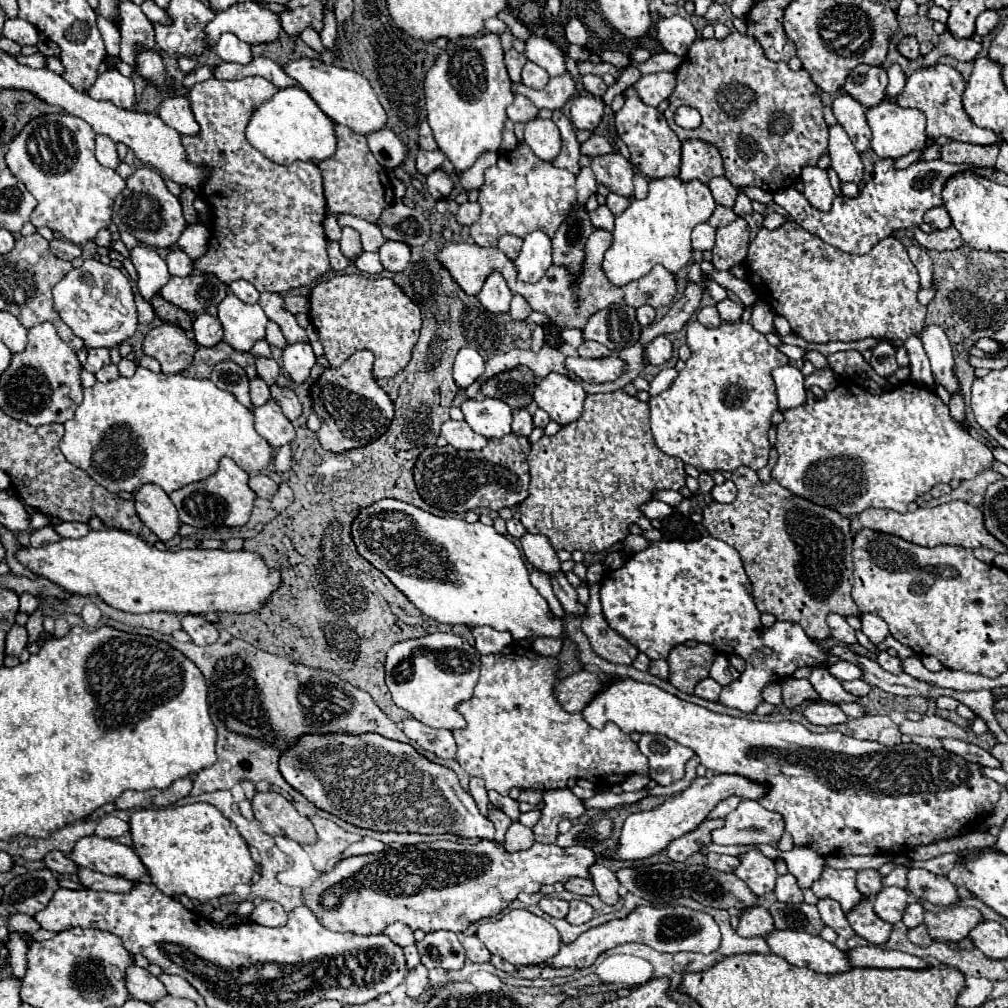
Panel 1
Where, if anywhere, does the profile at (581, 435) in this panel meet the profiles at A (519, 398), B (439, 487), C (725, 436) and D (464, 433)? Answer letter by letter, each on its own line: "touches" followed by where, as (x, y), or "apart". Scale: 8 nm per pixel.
A: apart
B: touches (528, 474)
C: touches (656, 443)
D: apart

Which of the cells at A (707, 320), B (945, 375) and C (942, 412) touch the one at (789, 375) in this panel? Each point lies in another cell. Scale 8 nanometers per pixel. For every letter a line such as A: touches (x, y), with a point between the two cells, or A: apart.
A: apart
B: apart
C: touches (796, 407)

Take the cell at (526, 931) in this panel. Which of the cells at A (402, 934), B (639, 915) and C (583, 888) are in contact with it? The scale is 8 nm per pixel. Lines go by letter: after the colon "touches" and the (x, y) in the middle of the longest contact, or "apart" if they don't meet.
A: apart
B: touches (555, 954)
C: apart

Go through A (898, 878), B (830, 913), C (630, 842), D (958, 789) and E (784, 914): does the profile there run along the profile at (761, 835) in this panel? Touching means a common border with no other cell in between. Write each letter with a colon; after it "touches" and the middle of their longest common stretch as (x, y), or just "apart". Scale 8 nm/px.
A: apart
B: apart
C: touches (750, 799)
D: touches (774, 812)
E: apart

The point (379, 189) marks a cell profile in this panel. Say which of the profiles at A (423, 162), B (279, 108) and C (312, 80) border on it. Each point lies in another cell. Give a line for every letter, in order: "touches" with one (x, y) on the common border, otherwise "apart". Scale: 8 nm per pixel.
A: apart
B: touches (335, 145)
C: touches (350, 129)

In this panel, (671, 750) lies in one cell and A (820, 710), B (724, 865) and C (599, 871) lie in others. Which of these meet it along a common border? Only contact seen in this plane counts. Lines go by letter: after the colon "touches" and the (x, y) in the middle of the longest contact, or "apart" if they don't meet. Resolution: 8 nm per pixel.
A: apart
B: apart
C: apart

